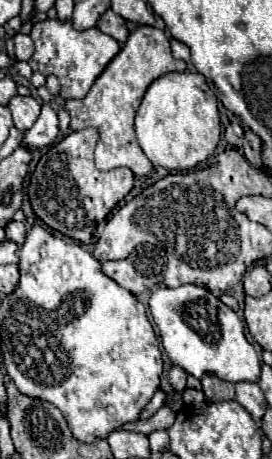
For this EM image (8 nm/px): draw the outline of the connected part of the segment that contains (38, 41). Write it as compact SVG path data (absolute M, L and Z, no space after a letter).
M58 18L36 22L30 36L32 36L32 42L36 48L32 58L28 60L30 68L34 72L40 72L42 76L48 76L48 74L58 76L58 80L62 84L60 96L64 100L84 98L88 94L88 90L92 88L94 80L100 76L100 72L120 50L120 44L114 38L102 34L100 30L96 30L96 28L74 30L70 20L58 20Z

